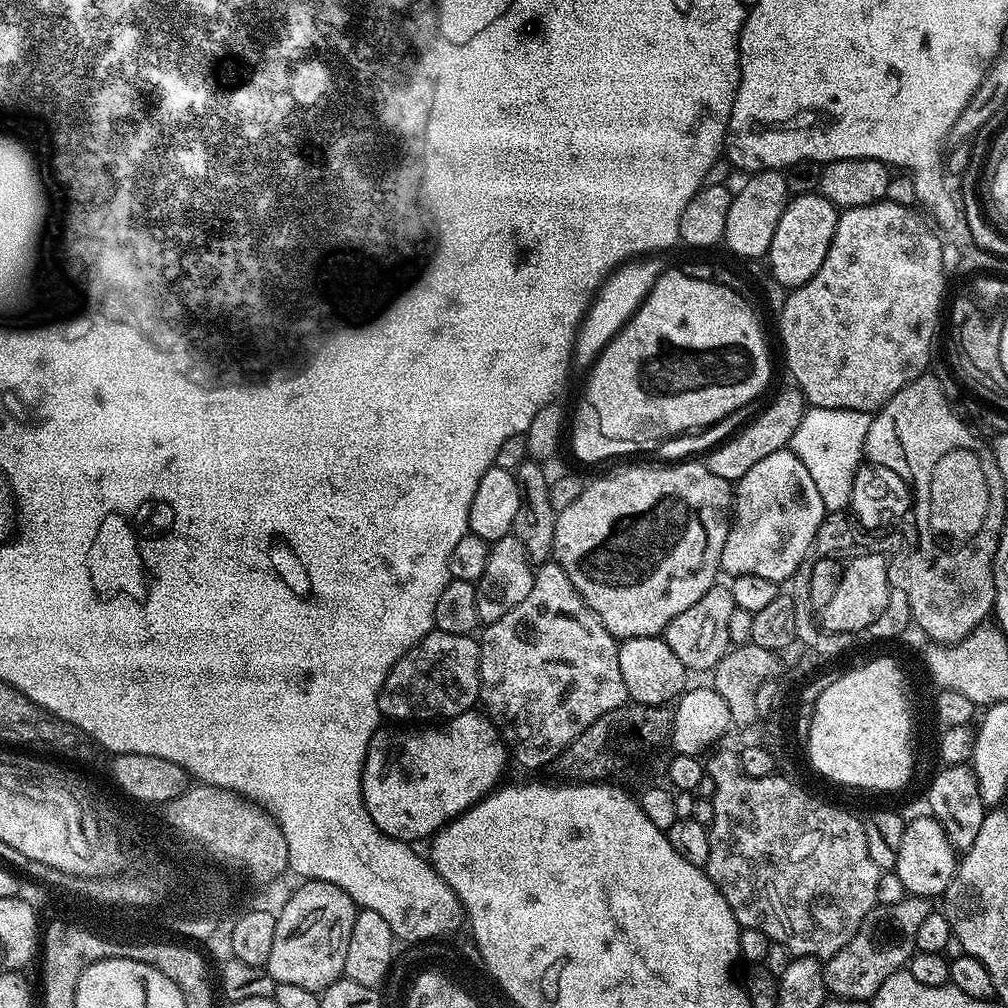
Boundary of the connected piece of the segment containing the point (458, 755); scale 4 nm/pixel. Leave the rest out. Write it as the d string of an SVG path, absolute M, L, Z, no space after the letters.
M480 710L463 712L435 726L388 727L392 728L381 726L372 735L364 759L362 794L364 809L370 814L374 826L395 840L417 842L435 836L448 821L455 820L493 791L501 783L504 767L510 764L508 745L495 724Z

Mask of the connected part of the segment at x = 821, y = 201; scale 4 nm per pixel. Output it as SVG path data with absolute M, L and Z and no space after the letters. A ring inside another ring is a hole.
M808 192L805 196L793 195L788 201L782 218L778 218L778 230L774 230L774 242L770 242L766 263L772 273L771 279L791 290L810 282L814 274L818 274L818 266L826 258L826 250L830 250L830 242L834 238L838 210L822 195Z

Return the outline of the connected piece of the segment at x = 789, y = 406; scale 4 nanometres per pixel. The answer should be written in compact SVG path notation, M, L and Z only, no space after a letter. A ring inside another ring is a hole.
M789 386L785 392L780 392L760 413L756 416L756 421L753 424L745 426L741 432L736 432L729 438L725 444L720 444L712 453L706 457L706 463L710 474L718 474L718 478L726 478L730 481L737 481L742 478L742 474L746 474L746 470L750 470L750 466L755 466L757 462L762 462L762 458L766 458L769 454L775 452L783 452L791 445L794 438L794 430L798 430L798 422L802 422L806 411L806 401L801 394L799 388L795 386Z

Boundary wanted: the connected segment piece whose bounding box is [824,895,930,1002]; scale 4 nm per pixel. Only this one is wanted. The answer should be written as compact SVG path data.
M905 895L893 904L880 904L865 918L858 934L824 964L824 987L837 1000L871 1001L873 994L890 978L901 971L916 952L918 926L928 917L929 901L923 896Z

